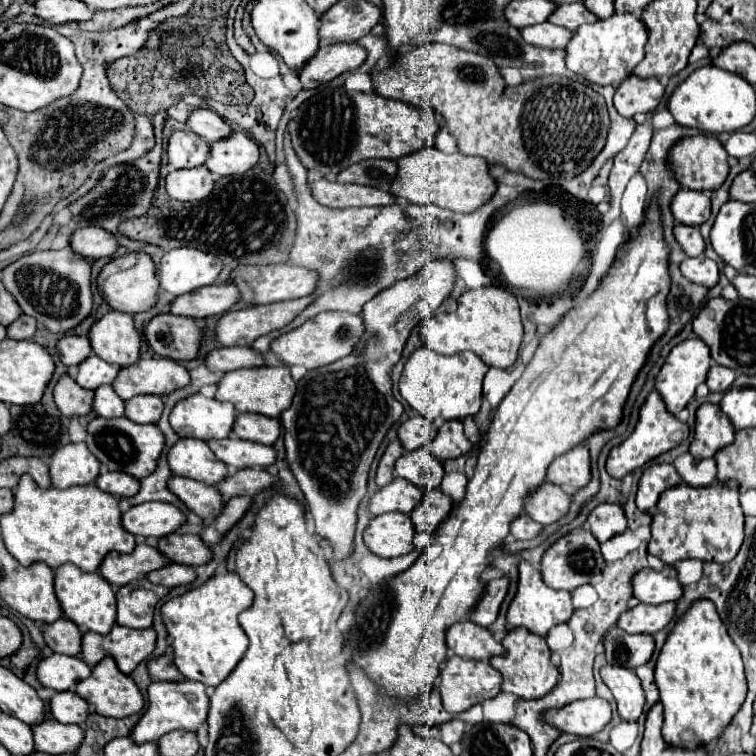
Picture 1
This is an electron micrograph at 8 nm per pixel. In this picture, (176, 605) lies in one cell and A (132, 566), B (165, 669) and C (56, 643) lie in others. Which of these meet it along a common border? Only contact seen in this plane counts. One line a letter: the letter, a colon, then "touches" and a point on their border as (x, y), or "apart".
A: apart
B: touches (176, 665)
C: apart

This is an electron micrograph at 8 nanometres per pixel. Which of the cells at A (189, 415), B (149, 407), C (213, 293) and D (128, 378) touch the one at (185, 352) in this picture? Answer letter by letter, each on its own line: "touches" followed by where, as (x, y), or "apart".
A: apart
B: apart
C: touches (185, 315)
D: touches (168, 358)

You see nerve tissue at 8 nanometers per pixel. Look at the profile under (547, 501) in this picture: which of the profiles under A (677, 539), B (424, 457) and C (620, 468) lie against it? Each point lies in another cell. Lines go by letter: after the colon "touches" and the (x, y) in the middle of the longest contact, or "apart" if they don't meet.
A: apart
B: apart
C: apart

